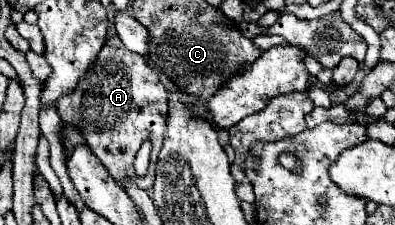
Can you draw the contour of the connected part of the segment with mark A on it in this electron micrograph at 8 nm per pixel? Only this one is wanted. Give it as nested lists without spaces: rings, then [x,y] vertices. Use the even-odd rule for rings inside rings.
[[[118,36],[106,40],[96,62],[82,76],[78,88],[62,96],[56,104],[58,114],[64,124],[80,130],[86,140],[86,146],[96,158],[112,172],[112,178],[124,188],[126,178],[138,182],[140,188],[148,190],[154,184],[154,167],[158,161],[160,148],[164,141],[164,122],[168,114],[166,106],[166,88],[158,78],[158,72],[140,56],[130,52]],[[150,138],[152,151],[148,174],[136,178],[134,159],[142,142]]]

